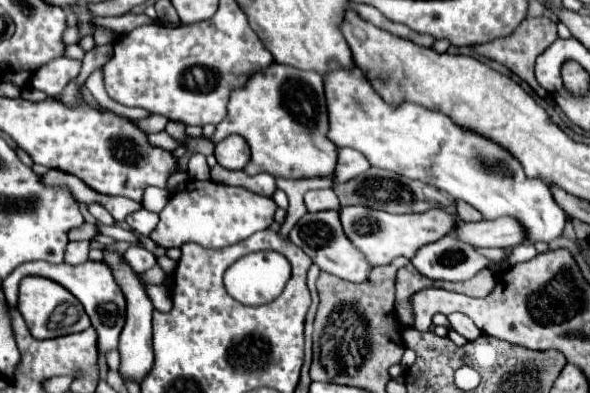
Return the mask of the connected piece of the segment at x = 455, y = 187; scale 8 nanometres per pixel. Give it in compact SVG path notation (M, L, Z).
M357 65L351 69L339 69L339 71L327 73L323 77L323 85L325 85L327 113L329 113L327 137L339 149L341 147L357 149L367 157L371 167L383 167L387 171L395 171L397 175L417 179L441 191L447 191L451 197L463 199L469 205L473 205L485 219L497 219L503 215L517 217L527 233L529 243L537 243L537 241L549 243L563 233L565 211L555 203L549 191L549 185L543 183L541 179L529 179L523 173L523 167L519 165L519 161L499 143L493 143L491 139L475 131L467 131L457 123L453 123L451 117L439 111L419 107L417 103L411 103L411 101L401 101L399 105L385 103Z

